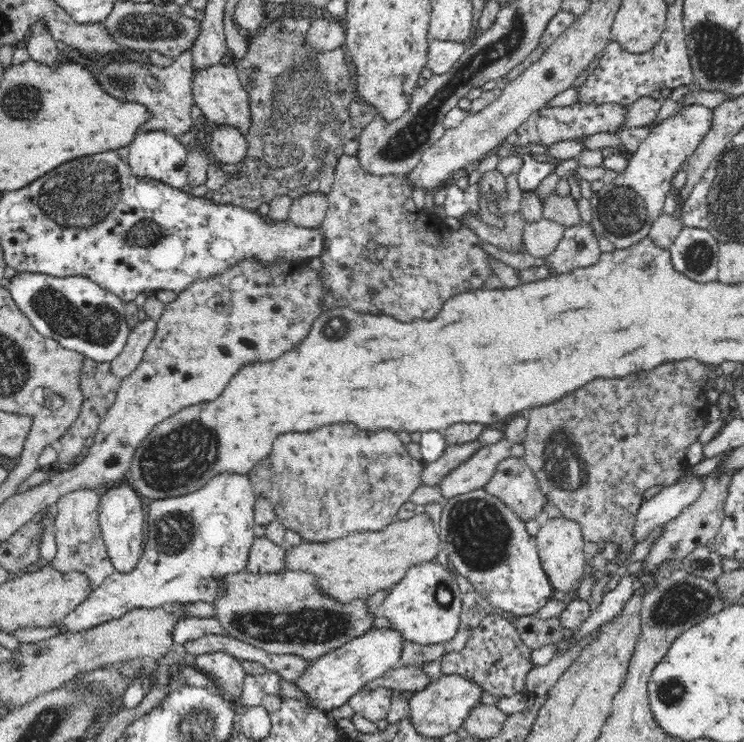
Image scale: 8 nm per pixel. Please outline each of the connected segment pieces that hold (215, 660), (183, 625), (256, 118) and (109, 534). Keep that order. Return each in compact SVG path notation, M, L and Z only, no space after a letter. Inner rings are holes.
M224 651L210 652L210 654L198 654L192 658L191 665L214 683L211 690L222 695L226 701L230 701L230 705L234 705L242 712L243 708L239 702L247 674L244 673L238 659Z
M188 616L176 620L176 624L170 632L170 637L172 637L172 644L183 645L189 640L200 638L205 633L226 635L222 625L214 617Z
M295 16L295 17L290 17L290 18L283 18L283 17L278 17L278 18L277 18L277 19L276 19L276 20L274 20L274 21L273 21L273 22L271 22L271 24L270 24L270 25L269 25L269 26L266 26L266 27L263 27L263 28L262 28L262 32L260 32L260 33L255 33L255 36L254 36L254 37L252 37L252 38L250 38L250 39L251 39L251 41L250 41L250 42L248 42L248 45L249 45L249 47L248 47L248 51L247 51L247 54L246 54L246 55L245 55L245 56L244 56L244 57L243 57L243 58L241 58L241 59L240 59L240 60L238 60L238 61L237 61L237 65L236 65L236 68L237 68L237 72L238 72L238 76L239 76L239 79L240 79L240 82L241 82L241 83L242 83L242 86L243 86L243 89L244 89L244 91L246 91L246 94L247 94L247 95L248 95L248 109L250 109L250 126L249 126L249 128L248 128L248 132L247 132L247 133L246 133L246 134L245 134L245 137L246 137L246 138L247 138L247 145L248 145L248 150L247 150L247 154L246 154L246 156L244 156L244 158L242 158L242 160L241 160L241 161L240 161L240 162L234 162L234 164L224 164L224 163L223 163L223 162L222 162L222 163L220 163L220 166L221 166L221 167L222 167L222 170L223 170L223 171L224 171L224 172L227 172L227 174L230 174L230 180L229 180L229 181L228 181L228 182L227 182L227 183L226 183L226 184L225 184L225 185L224 185L224 186L223 186L223 187L222 187L222 188L220 188L220 190L218 190L218 192L214 192L214 194L213 194L213 195L212 195L212 198L211 198L211 199L212 199L212 200L213 200L213 201L214 201L214 202L219 202L219 203L220 203L220 204L235 204L235 205L236 205L236 206L243 206L243 207L244 207L244 208L249 208L249 209L250 209L250 210L254 210L254 211L257 211L257 209L258 209L258 208L259 208L259 206L260 206L260 205L261 205L261 204L262 204L262 203L267 203L267 204L270 204L270 202L272 202L272 201L273 201L273 200L274 200L274 199L275 199L275 198L276 198L276 197L278 197L278 196L280 196L280 197L284 197L284 196L287 196L287 197L288 197L288 198L290 198L290 199L291 199L291 201L292 201L292 200L293 200L293 199L297 199L297 198L298 198L298 196L300 196L300 194L304 194L304 190L308 190L308 194L323 194L323 195L327 195L327 194L330 194L330 193L331 193L331 192L332 192L332 185L333 185L333 179L334 179L334 172L335 172L335 170L336 170L336 165L337 165L337 162L340 162L340 158L342 158L342 157L343 157L343 156L344 156L344 155L356 155L356 154L357 154L357 150L360 150L360 135L361 135L361 132L362 132L362 131L363 131L363 130L364 130L364 129L365 129L365 126L366 126L366 125L367 125L367 124L368 124L368 123L369 123L369 122L370 122L370 121L372 121L372 120L373 120L373 118L374 118L374 116L376 116L376 114L377 114L377 112L376 112L376 111L375 111L375 110L374 110L374 109L373 109L373 107L372 107L372 106L370 106L370 105L368 105L368 104L367 104L367 103L365 103L365 104L360 104L360 102L358 102L358 100L356 100L356 94L355 94L355 93L354 93L354 92L356 92L356 82L352 82L352 74L349 74L349 72L348 72L348 62L344 62L344 50L343 50L343 49L334 49L334 50L331 50L331 51L330 51L330 52L328 52L328 53L316 53L316 51L308 51L308 49L306 49L306 47L304 47L304 40L305 40L305 34L306 34L306 32L307 32L307 30L308 30L308 28L309 28L309 26L310 26L310 24L311 24L311 21L312 21L312 18L308 18L308 17L304 17L304 16L298 16L298 17L297 17L297 16ZM276 180L277 180L277 181L278 181L278 184L280 184L280 188L281 188L281 190L280 190L280 195L278 195L278 196L263 196L263 195L261 195L261 194L258 194L258 193L257 193L257 192L258 192L258 191L259 191L259 190L260 190L260 184L266 184L266 188L268 188L268 190L266 190L266 192L270 192L270 190L276 190Z
M129 481L107 489L100 497L98 505L98 522L100 532L106 545L108 557L118 573L132 572L140 558L144 547L144 510L142 500Z

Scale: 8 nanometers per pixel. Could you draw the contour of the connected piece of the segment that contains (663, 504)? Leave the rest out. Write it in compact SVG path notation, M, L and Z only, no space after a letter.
M693 475L679 479L673 485L667 485L649 500L644 500L634 516L634 544L643 542L656 527L664 526L676 518L687 506L698 498L702 490L700 477Z

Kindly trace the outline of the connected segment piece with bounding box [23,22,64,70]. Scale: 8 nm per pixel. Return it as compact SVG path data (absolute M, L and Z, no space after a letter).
M38 22L31 28L23 45L26 45L30 59L55 68L55 70L64 61L56 47L56 41L48 33L44 23Z

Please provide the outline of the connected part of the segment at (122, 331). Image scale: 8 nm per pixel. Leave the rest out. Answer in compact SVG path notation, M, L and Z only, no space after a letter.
M17 273L10 279L7 290L31 326L45 338L56 340L63 348L99 363L110 362L124 351L131 334L125 304L90 278Z

